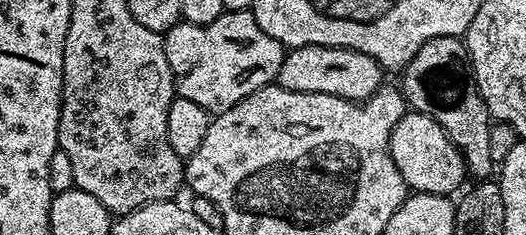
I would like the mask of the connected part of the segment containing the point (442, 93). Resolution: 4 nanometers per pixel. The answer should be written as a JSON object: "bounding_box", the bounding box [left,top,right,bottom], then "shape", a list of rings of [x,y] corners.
{"bounding_box":[400,37,496,178],"shape":[[[441,37],[424,43],[420,51],[412,55],[401,77],[400,92],[406,98],[407,106],[436,119],[436,123],[444,127],[448,139],[452,139],[454,146],[462,153],[471,178],[489,178],[493,174],[490,172],[496,169],[488,144],[492,118],[474,82],[465,44],[456,37]]]}

